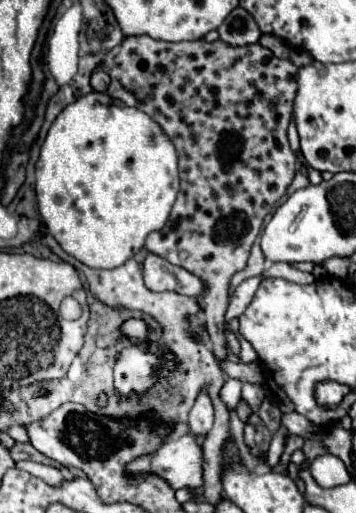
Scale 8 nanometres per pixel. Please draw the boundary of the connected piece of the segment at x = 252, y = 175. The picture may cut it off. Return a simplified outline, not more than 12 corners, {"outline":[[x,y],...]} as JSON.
{"outline":[[127,36],[107,94],[155,118],[181,190],[145,248],[229,280],[299,168],[291,60]]}

